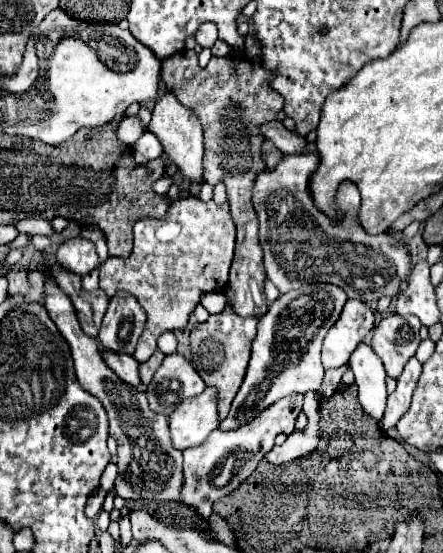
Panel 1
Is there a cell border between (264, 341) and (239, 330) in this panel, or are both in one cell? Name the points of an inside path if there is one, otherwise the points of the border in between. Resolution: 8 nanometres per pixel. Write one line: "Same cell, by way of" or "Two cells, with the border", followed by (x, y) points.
Two cells, with the border (229, 413), (233, 400), (236, 398), (247, 373), (251, 357), (251, 344), (257, 333), (258, 318)

